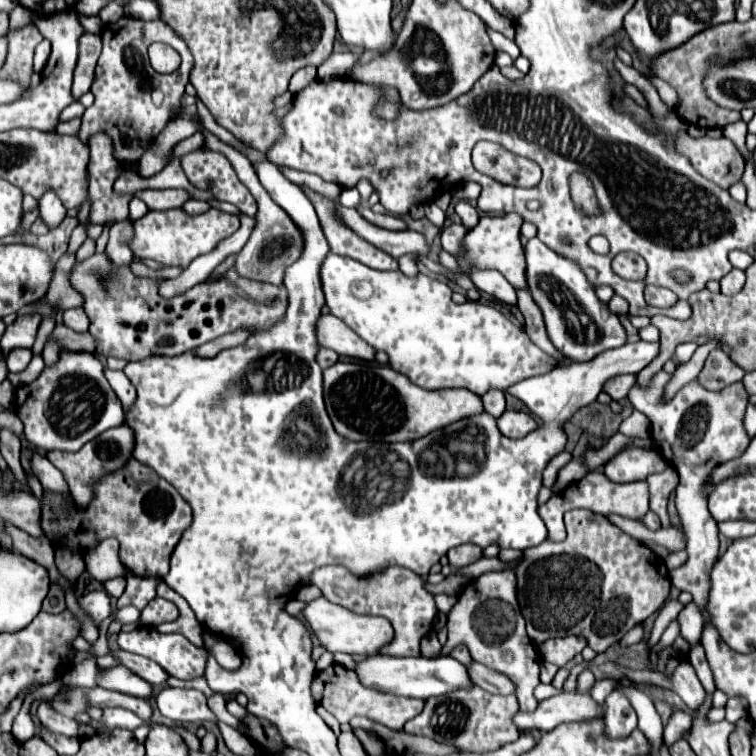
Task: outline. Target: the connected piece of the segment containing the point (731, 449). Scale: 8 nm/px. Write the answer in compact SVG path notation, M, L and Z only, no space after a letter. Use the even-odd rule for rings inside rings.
M657 373L647 391L637 385L629 391L629 401L635 409L645 413L651 421L651 439L655 449L677 469L681 483L677 487L677 511L683 523L687 553L689 559L683 567L673 569L669 573L671 583L681 591L689 591L693 601L701 605L707 599L709 589L709 571L717 561L719 539L717 539L717 521L711 517L707 509L707 489L711 485L711 463L727 463L743 455L749 445L749 433L743 425L745 409L749 405L749 393L743 383L737 381L719 391L705 389L695 377L685 387L681 387L671 399L665 399L665 387L671 381L671 373ZM665 441L665 447L663 447Z

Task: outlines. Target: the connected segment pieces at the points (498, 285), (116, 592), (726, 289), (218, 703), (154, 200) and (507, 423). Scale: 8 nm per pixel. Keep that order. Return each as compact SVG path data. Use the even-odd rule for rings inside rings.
M469 265L469 277L479 291L491 295L495 301L501 301L507 305L517 303L515 289L511 287L511 283L507 283L507 279L503 279L503 275L499 275L499 271L477 269L477 267Z
M125 577L111 579L111 583L109 583L109 581L105 581L105 583L103 583L103 589L107 591L107 595L109 595L109 597L117 599L117 597L123 593L123 589L125 589Z
M731 269L729 275L721 279L721 293L723 295L735 295L739 289L745 285L745 271L741 269Z
M219 693L211 695L211 697L207 699L207 705L209 705L209 709L219 717L219 721L231 725L233 729L239 729L239 719L235 719L235 717L225 709L225 699L223 699L223 695L219 695Z
M147 189L147 191L137 191L135 197L145 201L145 205L151 211L167 211L181 207L189 199L189 193L185 189L159 189L159 191Z
M505 411L499 419L497 419L497 427L505 437L511 439L519 439L529 435L531 431L537 429L537 423L531 415L521 413L521 411Z

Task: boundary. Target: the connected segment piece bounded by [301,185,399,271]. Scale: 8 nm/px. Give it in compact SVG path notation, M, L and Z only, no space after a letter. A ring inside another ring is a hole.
M301 185L301 189L311 199L313 207L317 211L317 217L321 221L321 227L323 227L323 233L325 233L331 253L351 257L363 265L369 265L371 269L383 269L383 271L397 271L399 269L397 259L383 253L375 245L367 243L359 235L355 235L337 215L333 215L337 199L325 197L307 185Z

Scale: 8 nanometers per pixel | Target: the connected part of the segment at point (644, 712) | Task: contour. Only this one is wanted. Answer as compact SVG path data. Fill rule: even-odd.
M621 685L619 691L629 697L631 705L635 707L635 713L639 717L639 729L647 735L651 749L655 753L659 753L659 749L663 745L663 723L661 723L661 717L657 715L657 711L653 707L653 701L645 693L641 693L639 689L629 687L629 685Z

